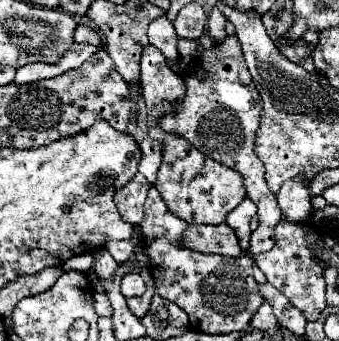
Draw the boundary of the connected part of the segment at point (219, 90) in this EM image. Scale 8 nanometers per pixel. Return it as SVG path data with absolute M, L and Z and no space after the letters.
M228 35L224 41L214 43L210 51L202 51L188 67L188 75L182 75L186 83L186 95L174 109L158 119L160 129L168 135L178 135L198 147L204 155L226 167L238 171L244 177L244 187L248 197L258 207L260 225L250 237L250 255L256 257L274 247L274 227L282 219L276 195L266 187L262 161L254 153L254 135L260 125L262 99L246 67L240 43L236 35Z

